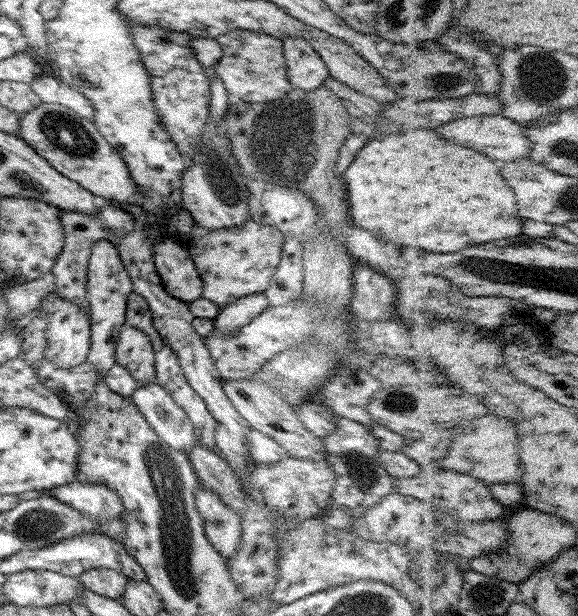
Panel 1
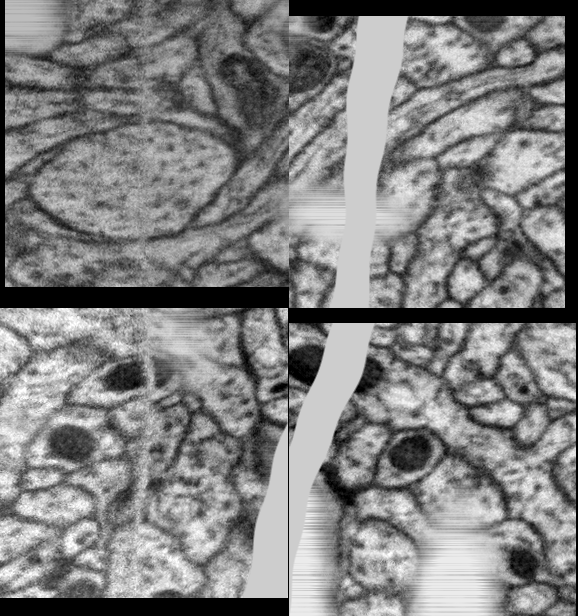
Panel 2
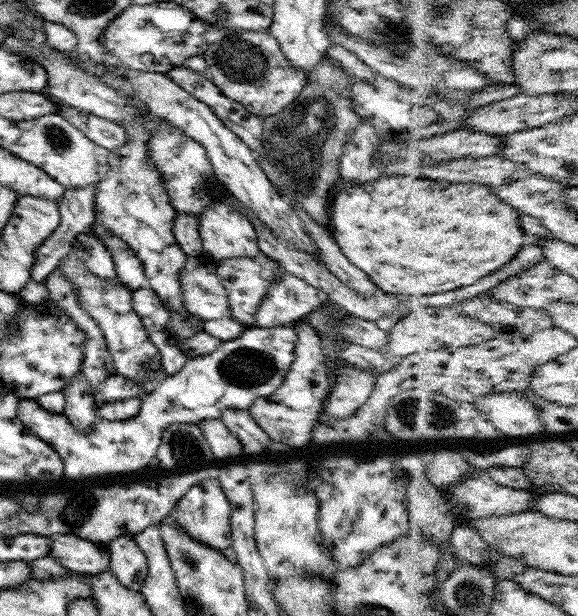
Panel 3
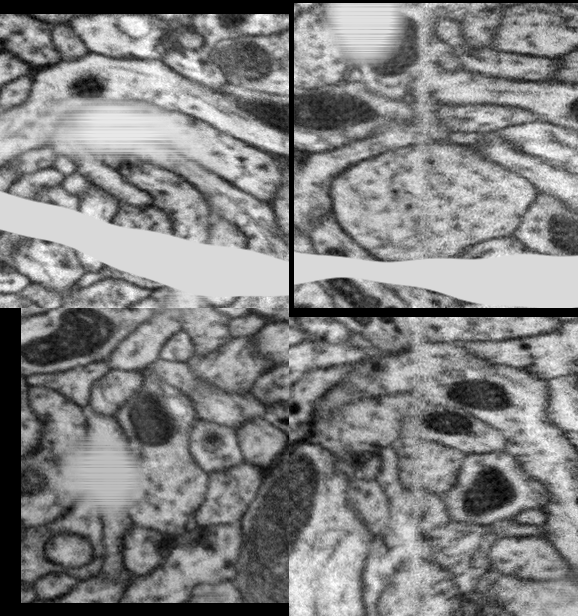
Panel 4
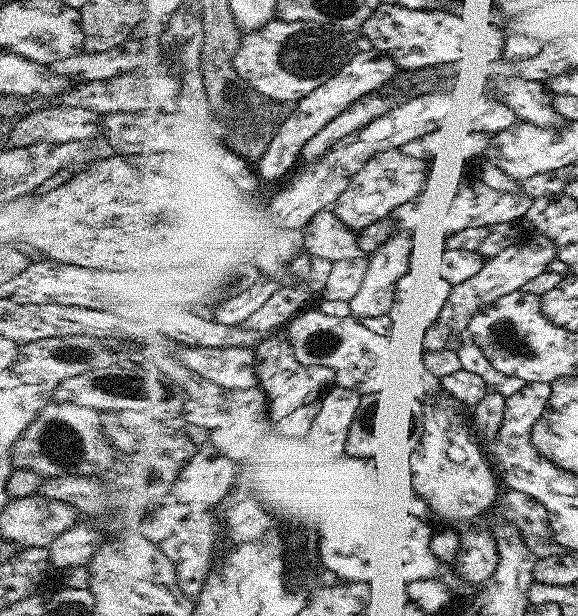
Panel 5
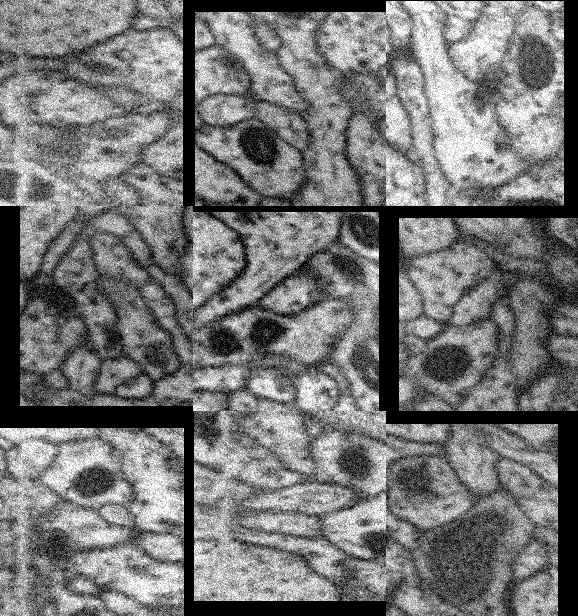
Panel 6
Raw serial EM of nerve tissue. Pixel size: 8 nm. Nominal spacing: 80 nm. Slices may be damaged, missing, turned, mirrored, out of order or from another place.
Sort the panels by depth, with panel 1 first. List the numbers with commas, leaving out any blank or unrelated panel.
1, 6, 3, 2, 5, 4

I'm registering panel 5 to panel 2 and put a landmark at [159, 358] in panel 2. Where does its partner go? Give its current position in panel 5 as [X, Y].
[166, 379]

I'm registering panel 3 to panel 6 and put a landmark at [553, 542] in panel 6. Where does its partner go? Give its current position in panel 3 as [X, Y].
[377, 145]

